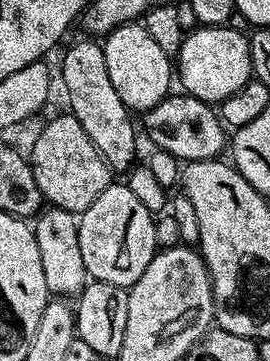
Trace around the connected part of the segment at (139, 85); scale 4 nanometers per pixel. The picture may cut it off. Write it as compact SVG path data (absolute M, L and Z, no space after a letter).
M145 24L116 27L116 31L105 34L101 46L116 94L130 111L145 111L166 100L170 93L172 58L153 41L152 35L148 35Z

